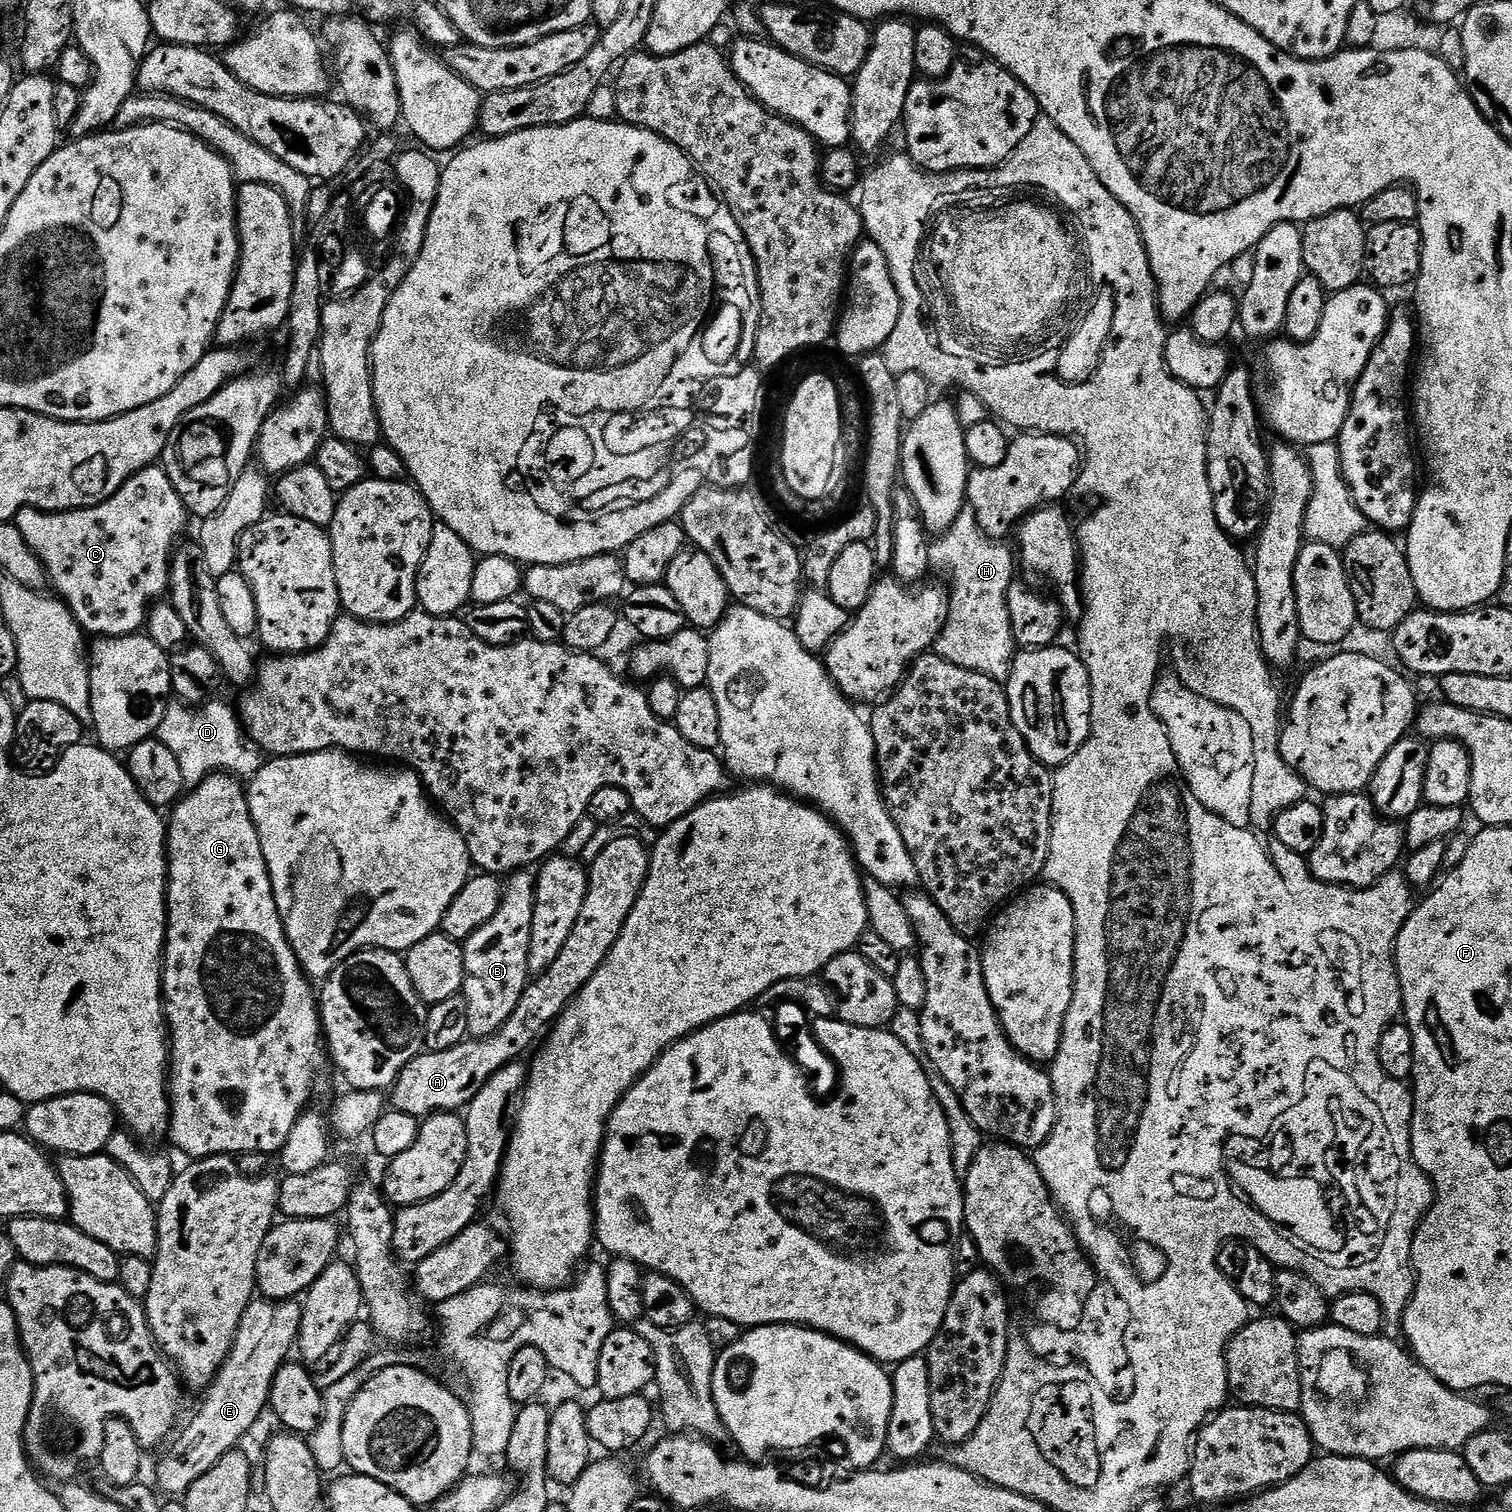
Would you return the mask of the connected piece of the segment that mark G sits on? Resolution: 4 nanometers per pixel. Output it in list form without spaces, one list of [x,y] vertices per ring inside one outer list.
[[[217,774],[208,776],[198,787],[191,789],[171,809],[168,830],[168,929],[164,939],[164,1015],[170,1037],[170,1075],[168,1091],[172,1114],[170,1141],[181,1148],[188,1158],[206,1156],[239,1157],[239,1152],[279,1153],[294,1130],[294,1122],[309,1107],[316,1075],[326,1064],[326,1041],[322,1035],[322,1021],[317,993],[312,993],[313,981],[305,976],[298,958],[288,941],[278,906],[274,902],[272,879],[262,854],[262,842],[252,821],[245,785],[235,776]]]

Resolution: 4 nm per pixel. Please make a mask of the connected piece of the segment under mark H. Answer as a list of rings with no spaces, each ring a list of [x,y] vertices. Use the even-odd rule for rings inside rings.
[[[967,506],[937,540],[929,550],[929,562],[935,571],[948,575],[950,591],[948,617],[936,639],[935,655],[954,662],[954,666],[1007,681],[1012,672],[1012,657],[1018,651],[1008,609],[1008,588],[1014,579],[1013,549],[1011,552],[1004,542],[984,533],[974,510]]]

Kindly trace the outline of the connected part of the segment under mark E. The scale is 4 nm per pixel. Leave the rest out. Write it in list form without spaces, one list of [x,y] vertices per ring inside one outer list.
[[[256,1298],[249,1304],[242,1314],[230,1354],[203,1393],[204,1405],[185,1426],[184,1437],[161,1458],[156,1468],[155,1483],[161,1493],[169,1492],[168,1496],[172,1498],[183,1497],[206,1470],[233,1451],[239,1445],[236,1443],[259,1422],[264,1408],[266,1412],[269,1407],[278,1370],[297,1347],[303,1313],[303,1307],[295,1299]]]

